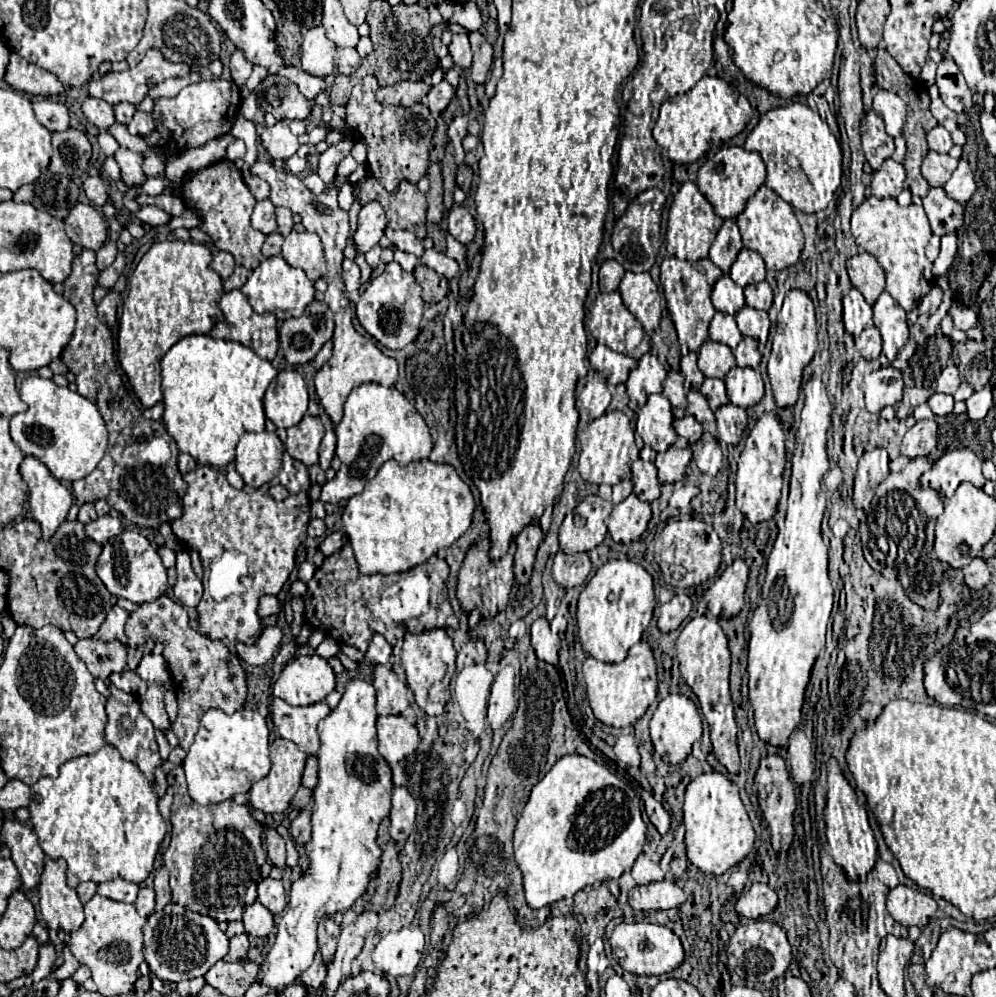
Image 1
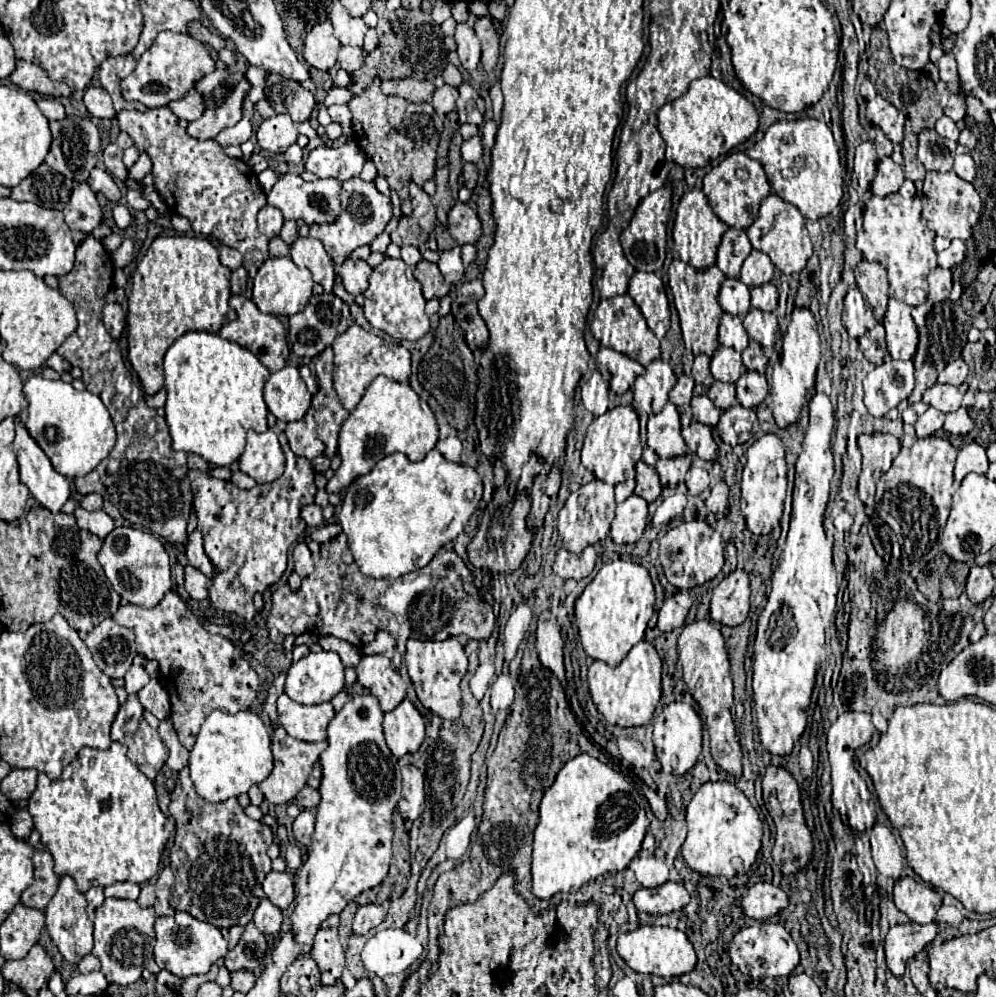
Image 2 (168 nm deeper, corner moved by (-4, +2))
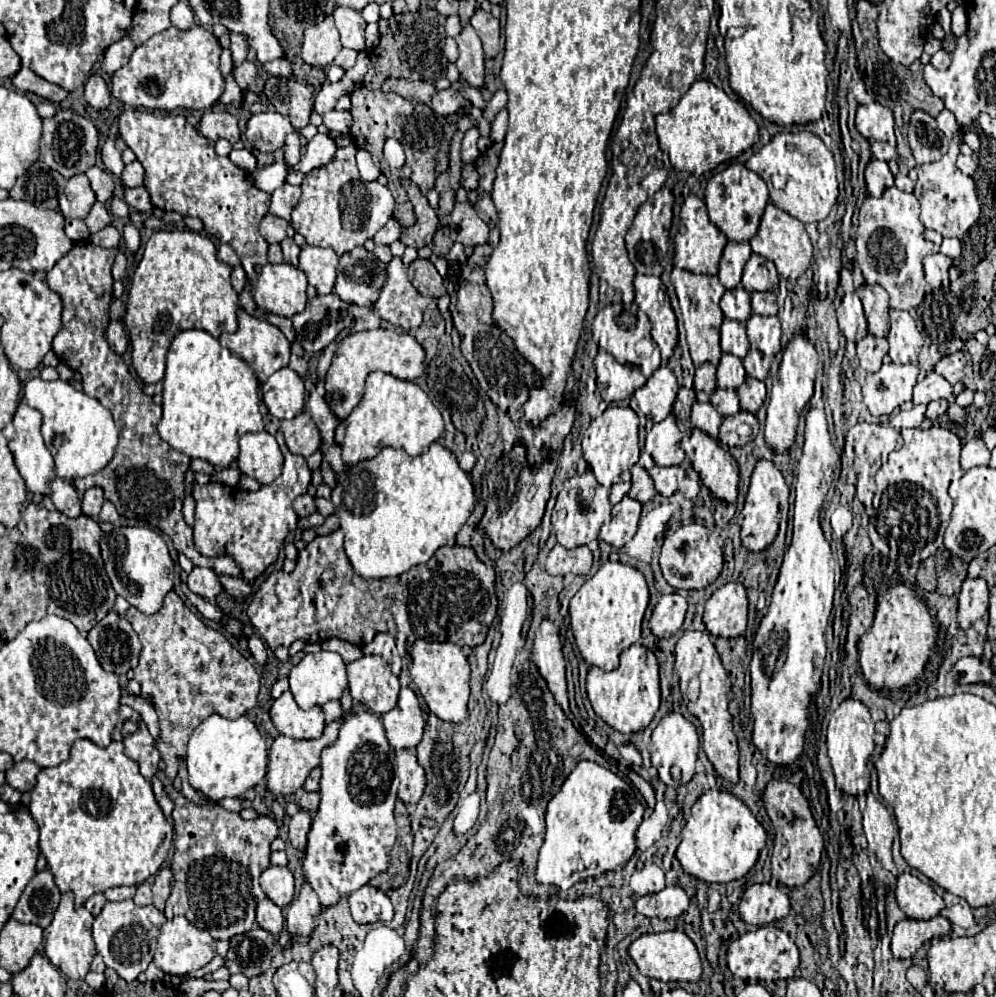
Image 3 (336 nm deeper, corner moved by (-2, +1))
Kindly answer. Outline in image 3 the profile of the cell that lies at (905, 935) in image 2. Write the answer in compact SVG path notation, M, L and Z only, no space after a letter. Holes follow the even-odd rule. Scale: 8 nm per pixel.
M936 917L928 921L904 919L894 927L892 953L898 959L910 959L928 939L942 937L944 933L950 933L950 929L952 927L946 917Z

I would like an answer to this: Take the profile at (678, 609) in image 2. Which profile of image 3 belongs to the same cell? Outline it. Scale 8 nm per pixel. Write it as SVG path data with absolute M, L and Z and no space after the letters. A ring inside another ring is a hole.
M670 593L670 595L662 595L662 599L658 601L658 605L652 611L650 617L650 631L664 639L674 635L682 623L684 623L684 615L686 615L686 599L678 593Z

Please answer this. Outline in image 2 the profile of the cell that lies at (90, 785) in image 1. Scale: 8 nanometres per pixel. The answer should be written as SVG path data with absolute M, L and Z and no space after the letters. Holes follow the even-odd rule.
M112 742L108 750L82 748L58 780L50 780L44 772L40 772L38 786L30 796L28 812L34 820L34 828L40 832L42 844L54 856L54 872L58 876L70 874L80 892L86 892L90 886L104 888L118 880L136 884L148 882L158 872L160 856L170 838L170 826L156 802L154 782L128 760L126 748L120 742Z

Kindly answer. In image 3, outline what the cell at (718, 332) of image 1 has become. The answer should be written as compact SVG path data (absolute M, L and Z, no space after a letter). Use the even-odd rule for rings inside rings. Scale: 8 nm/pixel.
M724 319L722 329L720 329L720 337L722 337L722 351L724 353L732 353L740 359L746 357L750 343L746 337L746 325L744 323Z

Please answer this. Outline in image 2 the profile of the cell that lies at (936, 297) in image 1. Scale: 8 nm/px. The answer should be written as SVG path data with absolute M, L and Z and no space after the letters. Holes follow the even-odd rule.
M936 268L928 276L928 284L930 284L930 292L928 292L930 302L932 304L944 302L950 296L950 292L952 292L952 274L950 274L950 270Z

